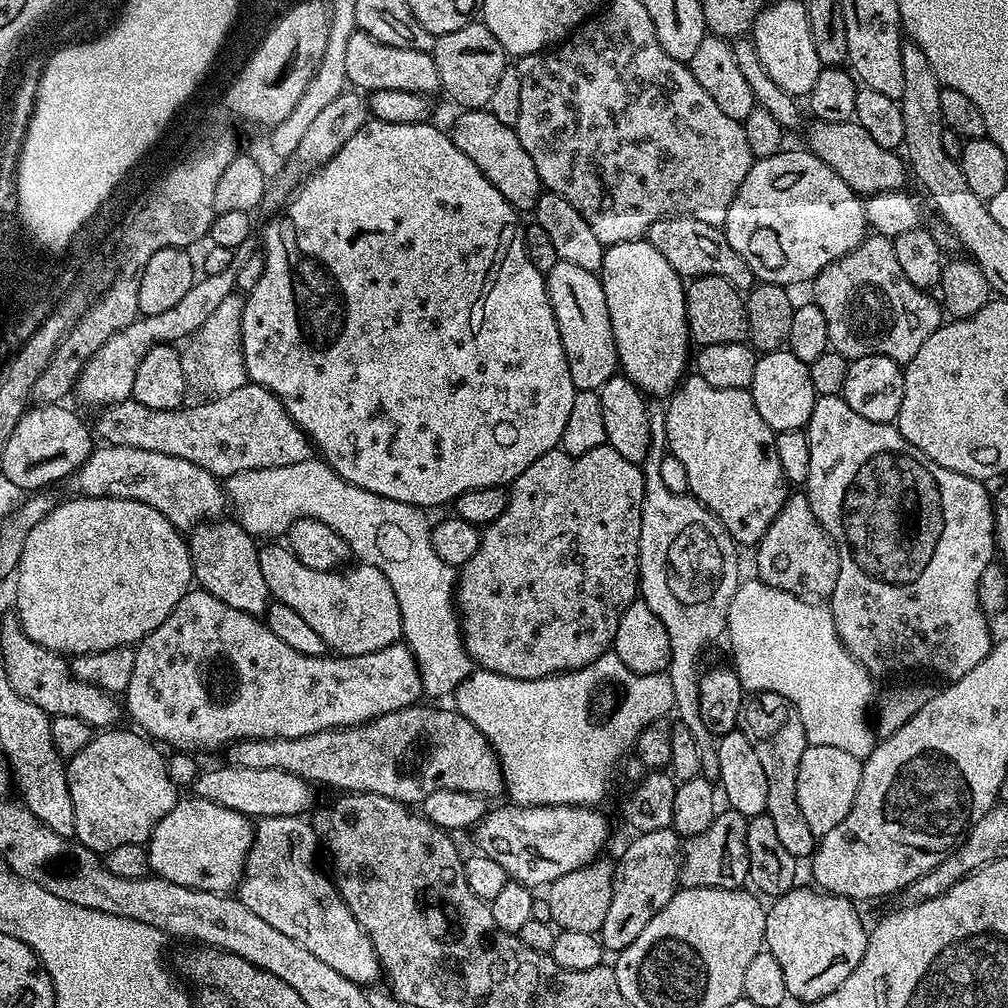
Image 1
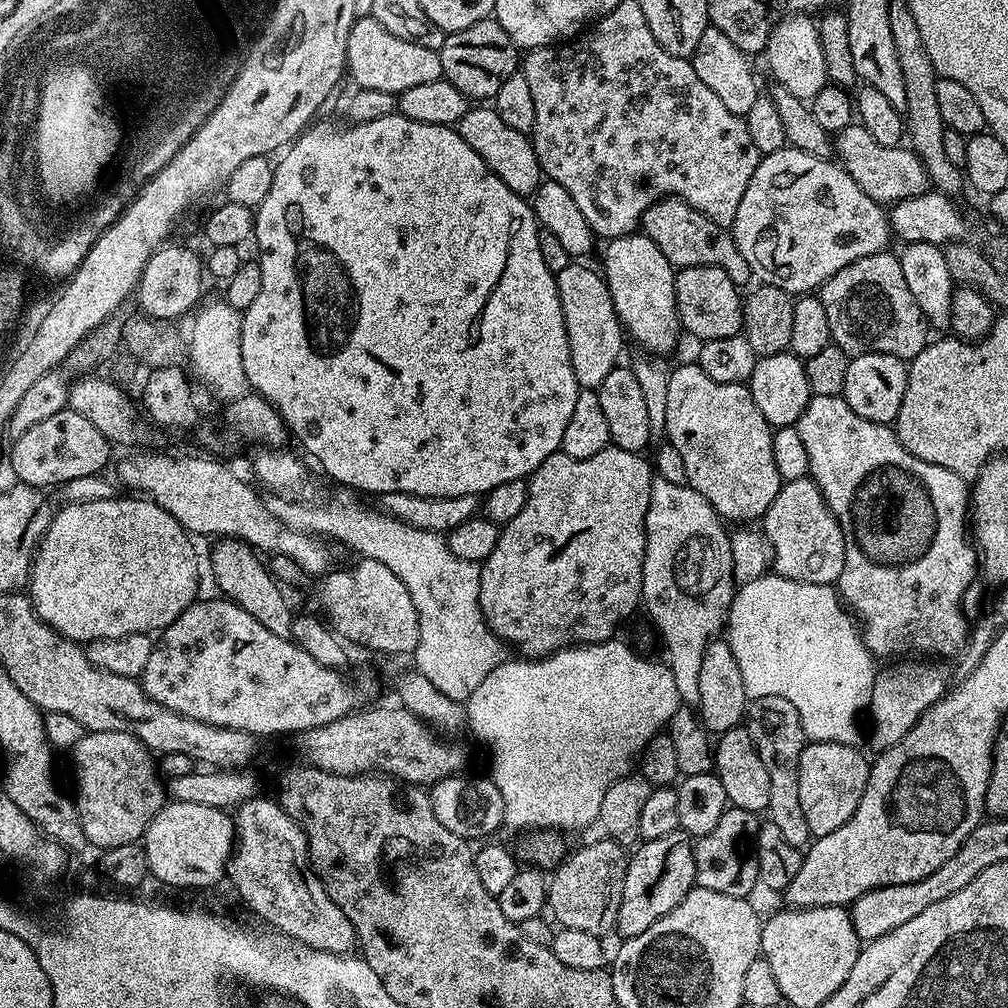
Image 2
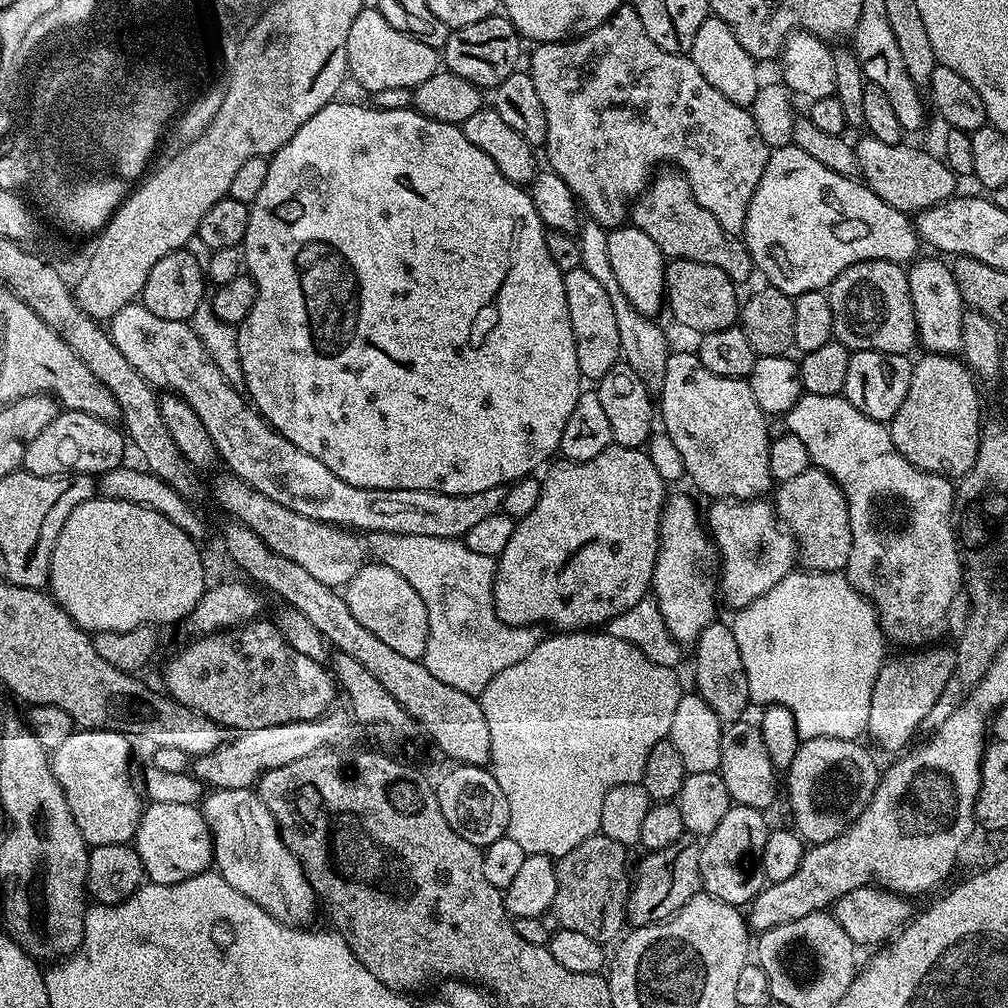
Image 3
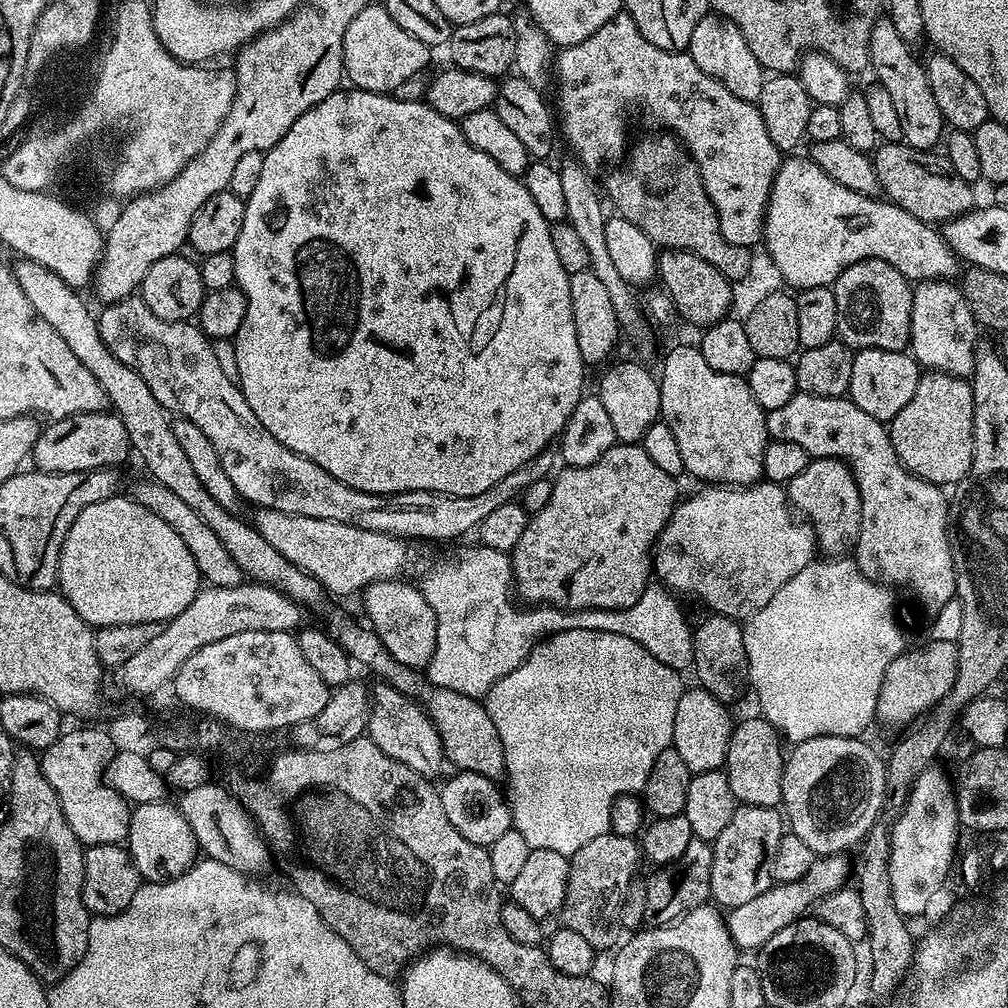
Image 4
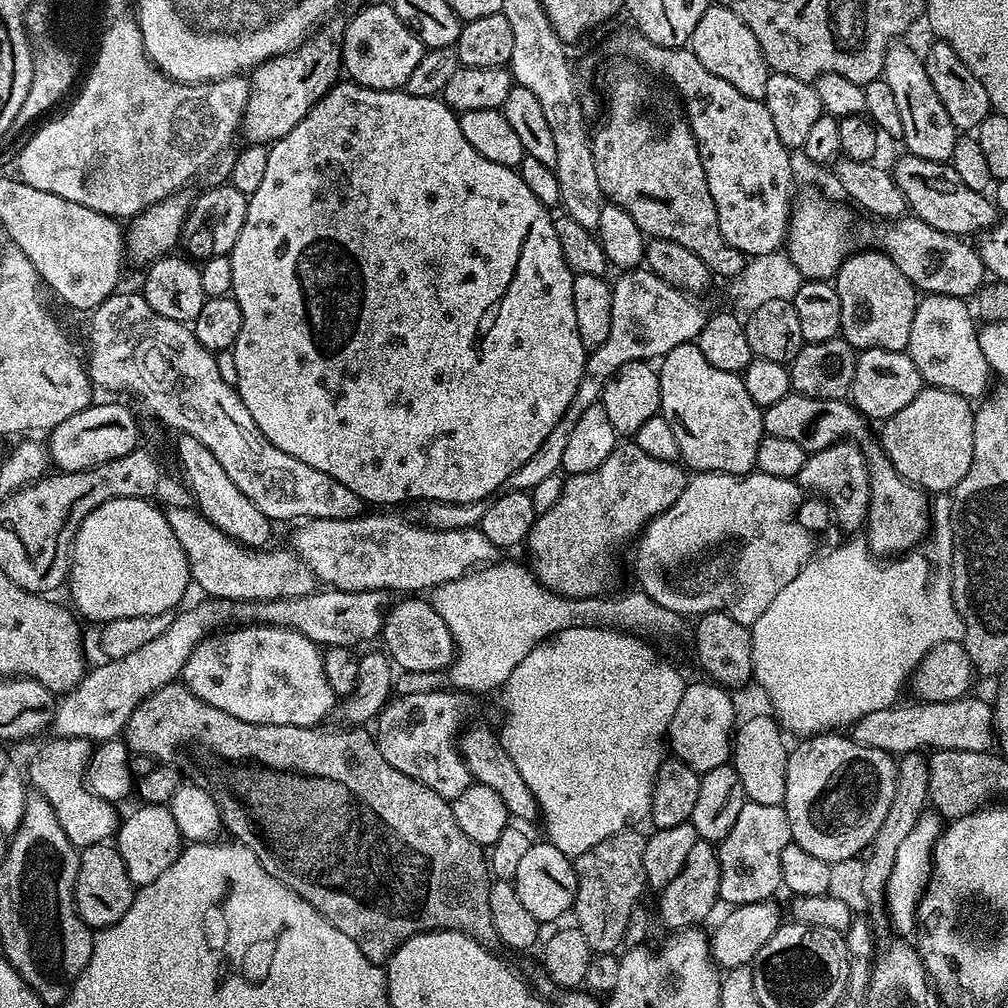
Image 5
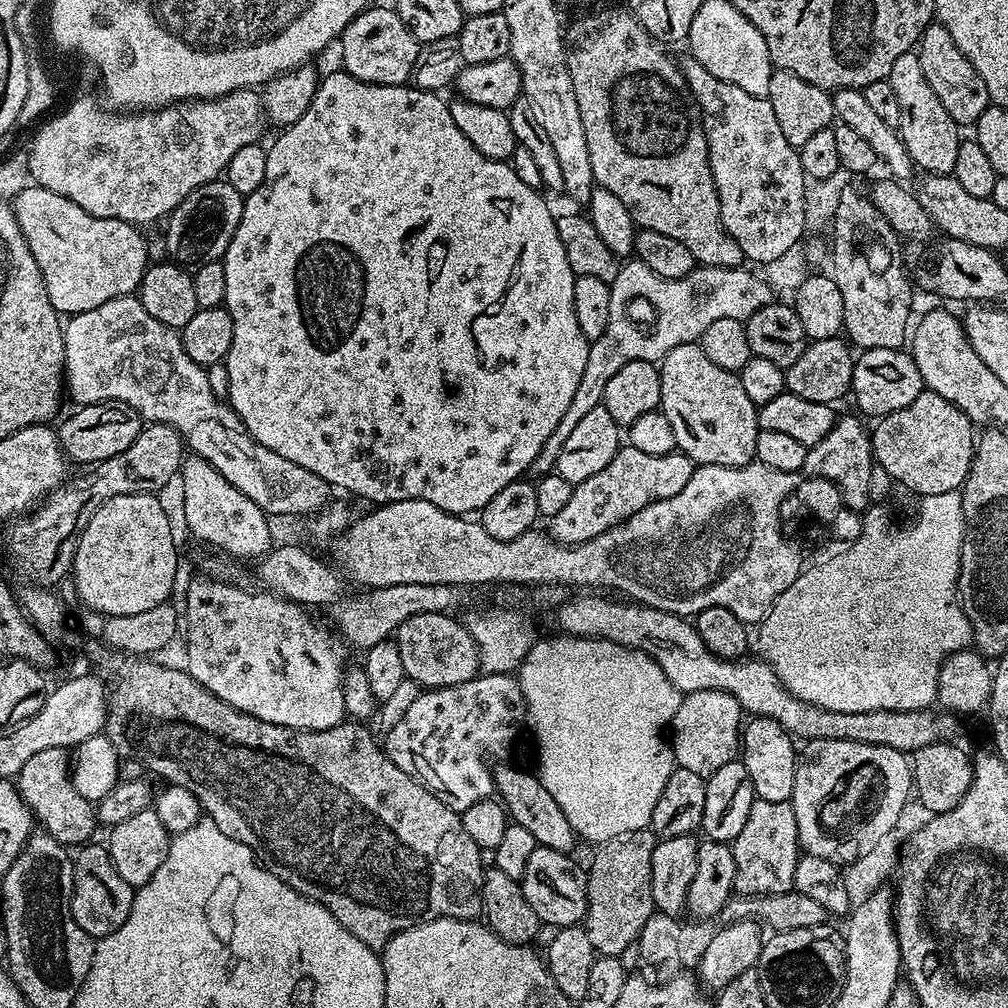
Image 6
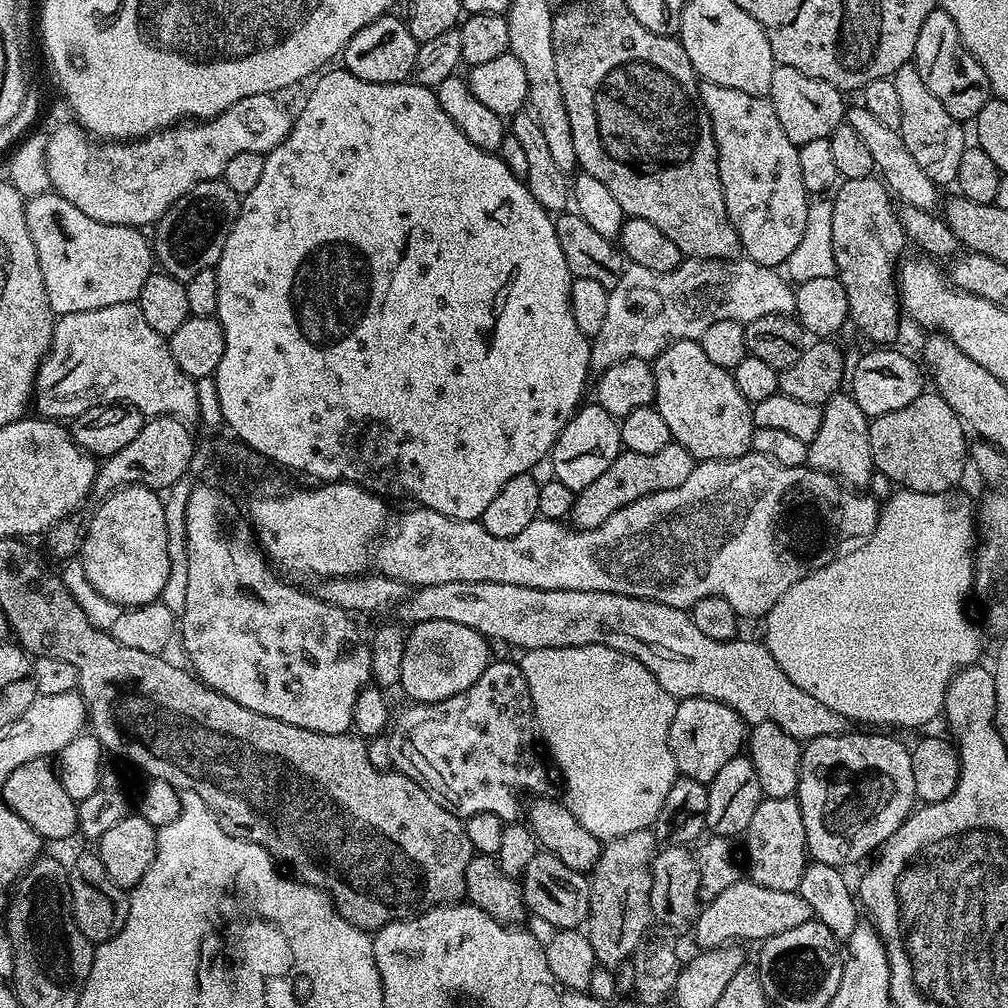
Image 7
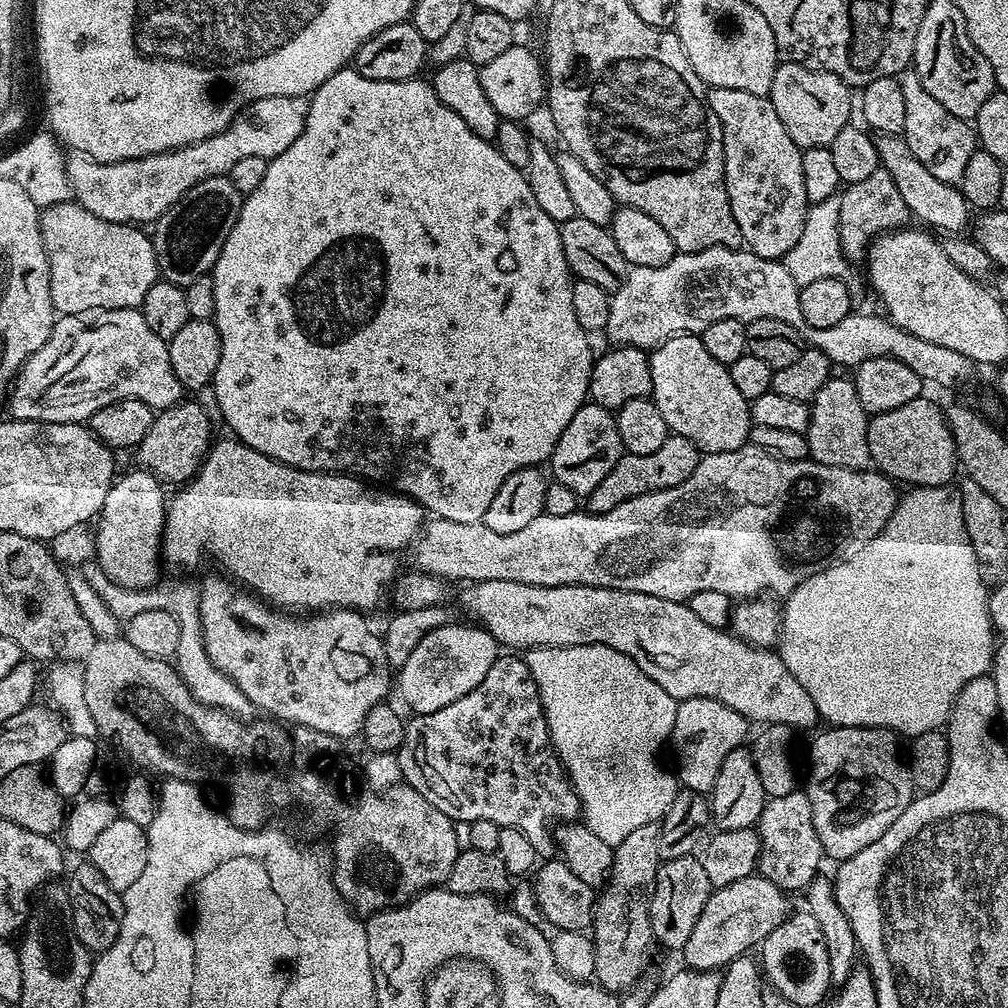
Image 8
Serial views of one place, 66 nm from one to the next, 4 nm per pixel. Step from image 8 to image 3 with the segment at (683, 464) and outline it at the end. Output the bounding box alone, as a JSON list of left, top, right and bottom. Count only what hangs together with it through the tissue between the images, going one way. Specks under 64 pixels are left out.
[494,444,666,632]

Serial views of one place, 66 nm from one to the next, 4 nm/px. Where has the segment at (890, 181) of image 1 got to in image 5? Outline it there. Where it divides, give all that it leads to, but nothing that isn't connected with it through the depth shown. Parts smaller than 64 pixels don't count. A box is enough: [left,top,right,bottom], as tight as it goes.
[894,154,998,238]

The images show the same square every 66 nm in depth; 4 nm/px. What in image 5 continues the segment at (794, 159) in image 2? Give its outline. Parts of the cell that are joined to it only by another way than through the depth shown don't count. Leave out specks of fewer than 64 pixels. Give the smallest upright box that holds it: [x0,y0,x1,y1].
[786,192,986,298]

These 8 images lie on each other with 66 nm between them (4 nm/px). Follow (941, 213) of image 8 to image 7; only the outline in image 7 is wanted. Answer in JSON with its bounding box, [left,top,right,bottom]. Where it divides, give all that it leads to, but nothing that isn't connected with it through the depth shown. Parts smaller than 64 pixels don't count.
[846,106,941,209]

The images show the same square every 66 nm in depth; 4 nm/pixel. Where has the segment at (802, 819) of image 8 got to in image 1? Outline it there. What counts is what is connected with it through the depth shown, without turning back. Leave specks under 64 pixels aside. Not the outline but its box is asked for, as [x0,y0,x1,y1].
[679,810,750,888]

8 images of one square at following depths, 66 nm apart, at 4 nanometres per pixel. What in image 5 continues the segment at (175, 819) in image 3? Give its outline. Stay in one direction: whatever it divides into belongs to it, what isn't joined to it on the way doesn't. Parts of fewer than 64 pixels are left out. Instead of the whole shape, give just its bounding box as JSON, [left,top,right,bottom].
[114,803,182,886]

